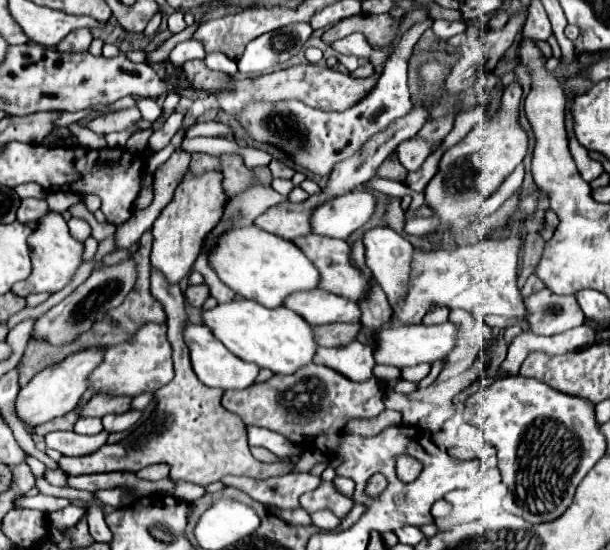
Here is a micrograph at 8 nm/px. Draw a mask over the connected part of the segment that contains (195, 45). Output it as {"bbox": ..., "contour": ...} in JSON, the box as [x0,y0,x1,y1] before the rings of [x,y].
{"bbox":[170,40,206,70],"contour":[[[186,40],[186,42],[180,42],[172,52],[170,52],[170,60],[174,64],[174,70],[178,70],[184,62],[188,60],[194,60],[194,58],[204,58],[206,52],[204,52],[204,46],[200,46],[198,40]]]}

